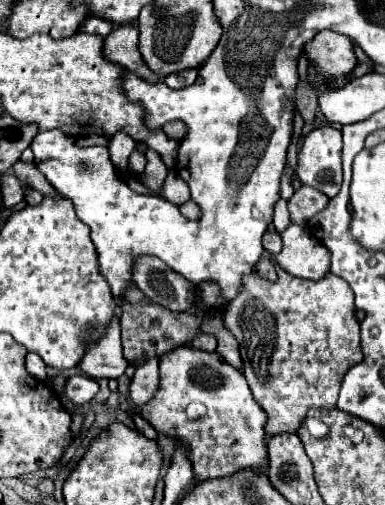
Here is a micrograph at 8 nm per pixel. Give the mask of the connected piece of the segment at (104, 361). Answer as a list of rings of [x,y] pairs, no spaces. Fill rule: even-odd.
[[[112,319],[101,338],[87,344],[85,354],[79,360],[79,368],[93,378],[119,378],[125,374],[127,366],[129,364],[123,356],[121,328]]]

